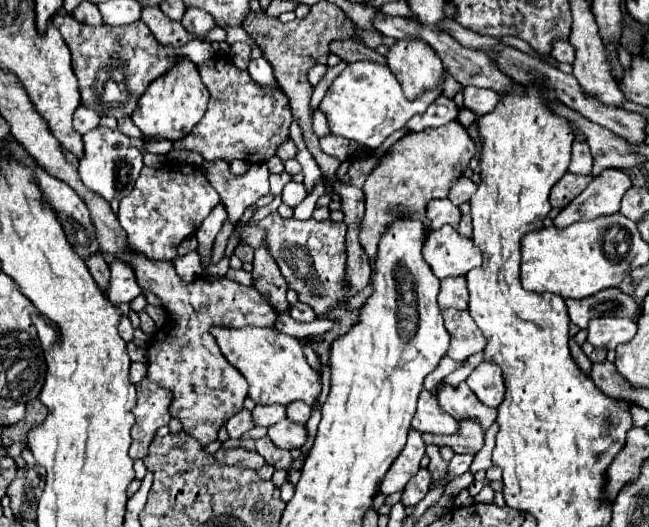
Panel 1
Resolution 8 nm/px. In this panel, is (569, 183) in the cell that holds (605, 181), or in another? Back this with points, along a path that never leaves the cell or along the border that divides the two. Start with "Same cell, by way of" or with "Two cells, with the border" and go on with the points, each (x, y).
Two cells, with the border (561, 209), (572, 202), (588, 186), (593, 177)

